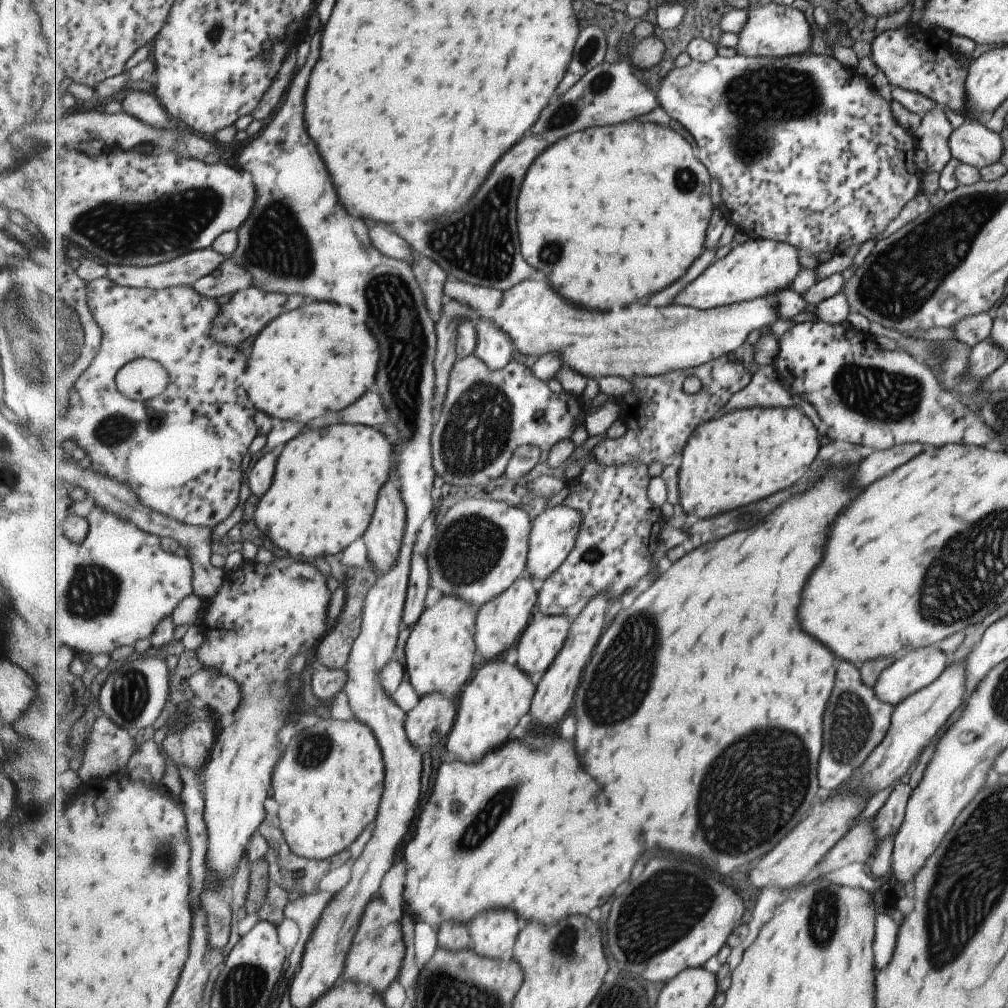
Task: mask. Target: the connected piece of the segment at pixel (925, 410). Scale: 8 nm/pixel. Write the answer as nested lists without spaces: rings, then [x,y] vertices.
[[[806,321],[793,325],[777,340],[779,353],[775,368],[782,383],[799,393],[813,405],[819,420],[827,425],[827,438],[861,444],[873,450],[899,446],[905,442],[925,442],[943,446],[945,442],[963,444],[997,444],[997,433],[983,422],[982,417],[970,406],[964,405],[955,391],[939,386],[934,374],[923,362],[905,351],[883,350],[871,334],[863,334],[847,322],[829,324],[823,321]]]

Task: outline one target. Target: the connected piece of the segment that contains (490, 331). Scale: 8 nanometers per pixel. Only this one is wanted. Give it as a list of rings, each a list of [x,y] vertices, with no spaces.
[[[481,315],[477,330],[476,355],[479,355],[492,369],[505,368],[515,356],[516,344],[512,338],[485,315]]]

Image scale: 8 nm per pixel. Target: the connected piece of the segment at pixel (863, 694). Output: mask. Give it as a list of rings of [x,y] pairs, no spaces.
[[[839,662],[837,672],[835,672],[835,682],[833,682],[833,690],[831,696],[827,700],[825,710],[822,716],[821,726],[821,745],[818,756],[818,765],[816,766],[816,777],[818,786],[821,788],[835,787],[838,782],[845,782],[851,777],[860,765],[871,756],[871,752],[881,742],[890,725],[893,706],[886,702],[881,702],[876,694],[872,691],[861,678],[858,666],[849,664],[849,662]]]

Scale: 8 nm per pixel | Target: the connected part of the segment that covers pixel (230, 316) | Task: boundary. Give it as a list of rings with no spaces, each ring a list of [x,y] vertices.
[[[251,286],[236,293],[224,304],[223,314],[217,318],[217,324],[213,326],[213,338],[217,342],[223,342],[227,346],[241,346],[249,348],[264,329],[276,321],[285,312],[287,294],[277,292],[265,292],[259,286]]]

